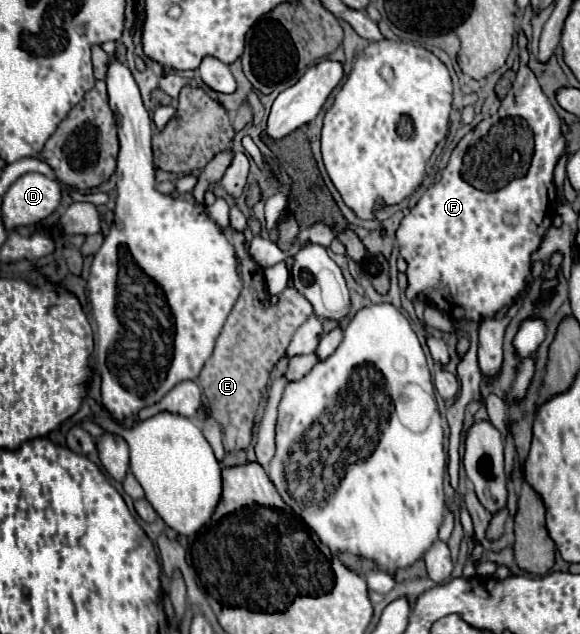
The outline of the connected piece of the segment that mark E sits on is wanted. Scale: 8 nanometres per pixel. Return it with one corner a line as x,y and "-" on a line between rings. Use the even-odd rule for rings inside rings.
241,253
239,257
243,289
217,337
215,351
199,377
203,389
207,389
209,413
223,425
223,429
233,425
235,449
245,449
251,443
255,411
269,383
269,371
283,357
293,333
313,313
313,307
295,287
287,287
283,295
279,295
277,305
261,305
261,289
257,285
253,287
253,283
257,283
253,277
263,277
263,269
249,253

